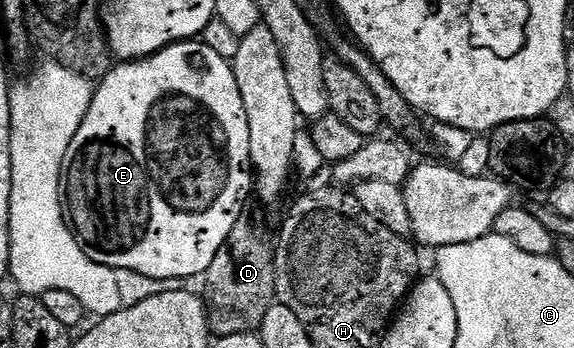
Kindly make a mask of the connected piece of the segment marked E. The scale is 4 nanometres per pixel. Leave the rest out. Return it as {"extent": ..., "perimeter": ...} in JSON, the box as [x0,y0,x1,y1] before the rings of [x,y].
{"extent":[64,39,255,283],"perimeter":[[[202,39],[178,41],[141,61],[115,64],[110,73],[97,82],[92,103],[80,123],[80,131],[76,131],[70,144],[70,156],[64,169],[64,212],[88,259],[115,271],[136,271],[145,277],[167,283],[205,275],[220,247],[224,247],[228,235],[232,235],[232,227],[243,220],[242,204],[246,196],[252,193],[255,180],[250,164],[250,138],[245,136],[247,131],[248,115],[244,113],[244,99],[240,99],[234,66],[212,51]]]}

